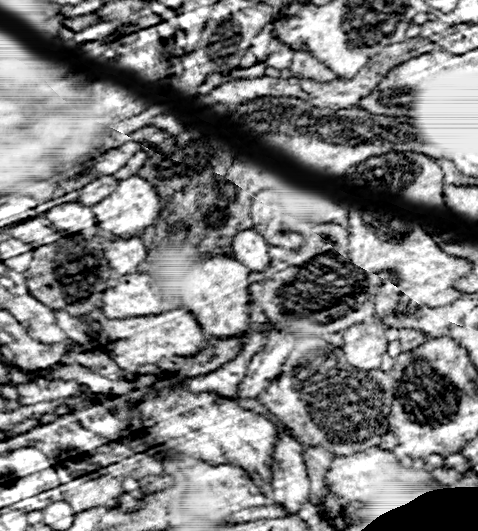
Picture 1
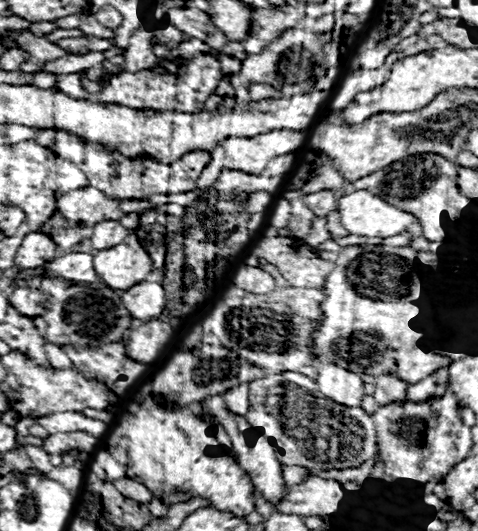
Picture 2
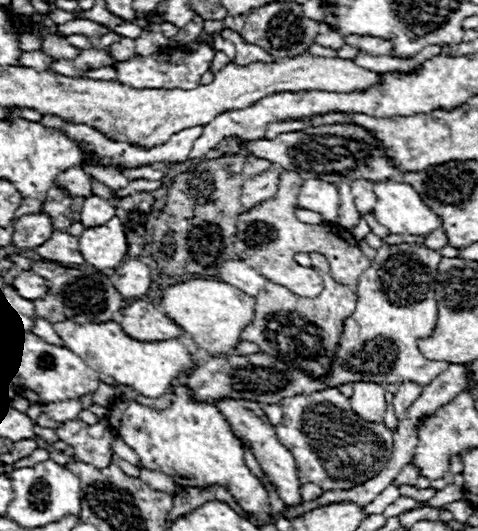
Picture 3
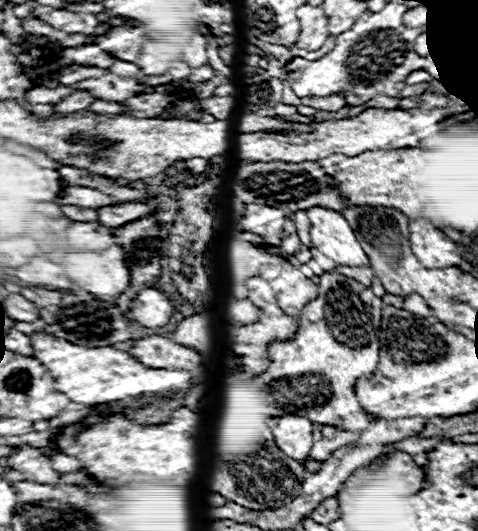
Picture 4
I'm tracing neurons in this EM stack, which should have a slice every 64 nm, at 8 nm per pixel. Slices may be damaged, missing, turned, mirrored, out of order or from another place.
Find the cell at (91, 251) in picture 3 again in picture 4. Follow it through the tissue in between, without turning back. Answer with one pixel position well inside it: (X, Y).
(99, 273)

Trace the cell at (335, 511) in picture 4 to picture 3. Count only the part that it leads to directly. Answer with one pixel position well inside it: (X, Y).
(408, 475)

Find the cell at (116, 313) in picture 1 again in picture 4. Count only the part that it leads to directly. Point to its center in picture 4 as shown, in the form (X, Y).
(158, 353)

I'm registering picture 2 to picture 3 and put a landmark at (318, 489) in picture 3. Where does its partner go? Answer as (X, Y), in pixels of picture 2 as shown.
(293, 466)

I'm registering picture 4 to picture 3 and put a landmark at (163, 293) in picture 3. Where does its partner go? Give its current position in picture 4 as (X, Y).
(184, 330)

